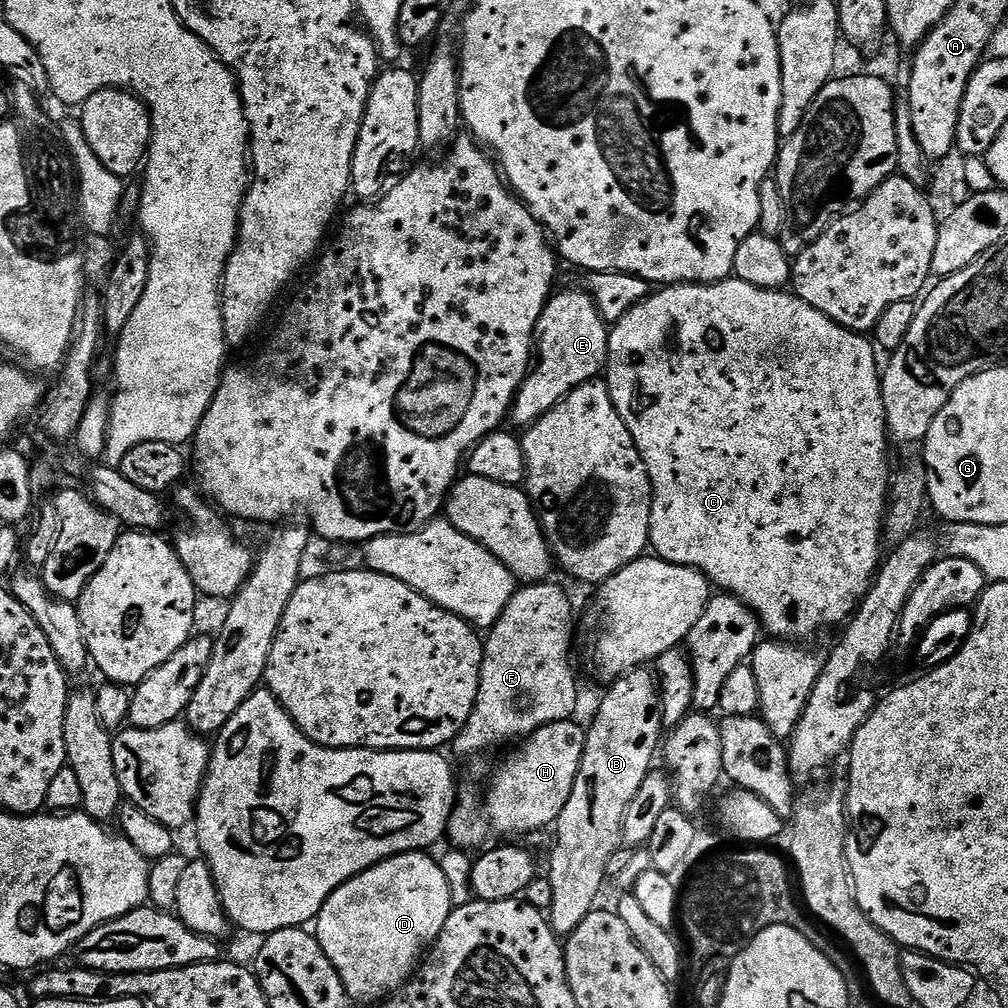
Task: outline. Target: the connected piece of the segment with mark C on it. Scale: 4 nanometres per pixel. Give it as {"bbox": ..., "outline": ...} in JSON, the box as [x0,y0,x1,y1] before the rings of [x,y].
{"bbox":[606,278,890,642],"outline":[[[735,278],[718,284],[661,287],[629,310],[617,324],[611,325],[608,333],[606,383],[622,422],[626,422],[642,454],[652,483],[651,551],[671,564],[697,568],[717,589],[737,596],[755,612],[756,619],[769,637],[801,642],[823,628],[843,625],[872,589],[872,581],[882,563],[880,548],[890,503],[890,437],[884,395],[880,389],[882,368],[876,365],[875,351],[877,349],[867,335],[835,324],[826,318],[826,314],[814,310],[814,306],[791,291],[750,286],[750,282]]]}

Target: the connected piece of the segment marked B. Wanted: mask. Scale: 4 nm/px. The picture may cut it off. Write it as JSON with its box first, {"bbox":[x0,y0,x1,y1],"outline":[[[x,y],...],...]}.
{"bbox":[550,667,665,938],"outline":[[[647,667],[636,668],[633,672],[627,672],[626,675],[620,677],[611,685],[612,688],[600,700],[600,709],[596,712],[596,717],[592,720],[592,725],[586,728],[586,750],[582,754],[582,766],[578,770],[578,778],[574,782],[574,790],[570,790],[570,798],[566,802],[566,806],[561,810],[560,816],[555,822],[554,831],[556,831],[556,849],[552,852],[552,873],[550,879],[552,882],[552,907],[550,909],[550,923],[553,932],[557,937],[567,938],[572,932],[578,930],[578,926],[582,922],[582,918],[586,918],[597,907],[596,899],[600,896],[600,887],[604,884],[604,876],[609,875],[608,863],[612,855],[622,846],[622,837],[624,834],[624,819],[626,818],[626,810],[630,810],[630,802],[634,802],[634,794],[638,794],[638,790],[642,786],[642,782],[653,771],[654,764],[652,759],[657,759],[658,749],[662,744],[662,735],[665,731],[664,726],[664,710],[662,707],[662,693],[658,687],[658,680],[655,675],[648,673]]]}

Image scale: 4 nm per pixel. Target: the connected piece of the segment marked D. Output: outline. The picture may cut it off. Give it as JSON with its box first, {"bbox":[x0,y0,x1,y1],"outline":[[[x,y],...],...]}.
{"bbox":[314,851,454,1004],"outline":[[[427,851],[407,852],[406,854],[392,856],[381,864],[375,864],[370,870],[358,874],[353,880],[346,881],[342,886],[338,886],[338,890],[334,890],[334,894],[330,894],[330,898],[322,906],[320,915],[316,917],[314,921],[316,941],[322,946],[326,958],[330,958],[330,962],[335,966],[340,980],[344,984],[344,991],[347,992],[349,1001],[356,1002],[356,1000],[361,1000],[364,1004],[370,1003],[371,1000],[383,1002],[389,996],[399,992],[412,979],[418,965],[421,963],[422,957],[432,948],[436,943],[436,939],[442,934],[442,930],[446,926],[446,918],[454,907],[452,895],[450,894],[450,882],[446,882],[446,874],[442,874],[439,859],[435,855],[433,857],[428,855],[432,854]]]}

